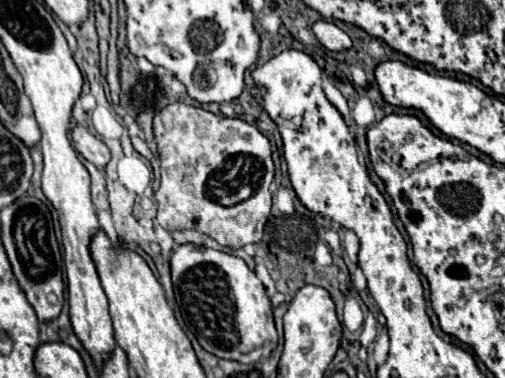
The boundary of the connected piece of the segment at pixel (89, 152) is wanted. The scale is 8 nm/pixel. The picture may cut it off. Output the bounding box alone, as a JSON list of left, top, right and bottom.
[71,126,109,172]

